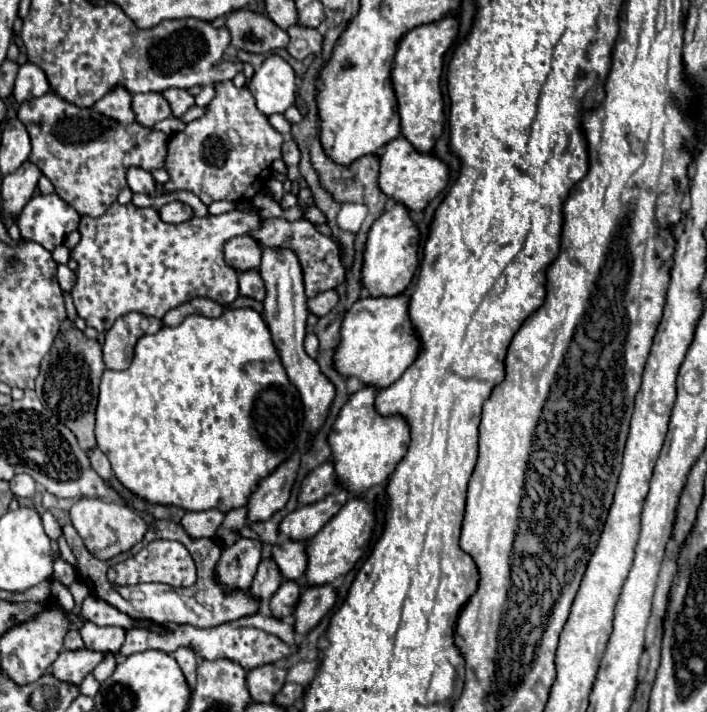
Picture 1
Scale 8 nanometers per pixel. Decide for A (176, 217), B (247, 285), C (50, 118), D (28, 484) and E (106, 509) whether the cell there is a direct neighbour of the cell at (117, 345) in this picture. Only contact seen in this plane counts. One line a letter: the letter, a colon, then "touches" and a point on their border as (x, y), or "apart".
A: apart
B: apart
C: apart
D: apart
E: apart

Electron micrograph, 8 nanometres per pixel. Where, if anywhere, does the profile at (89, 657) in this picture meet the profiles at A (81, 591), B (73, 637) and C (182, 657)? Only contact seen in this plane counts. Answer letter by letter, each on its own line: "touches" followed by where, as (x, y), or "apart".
A: apart
B: touches (74, 649)
C: apart

